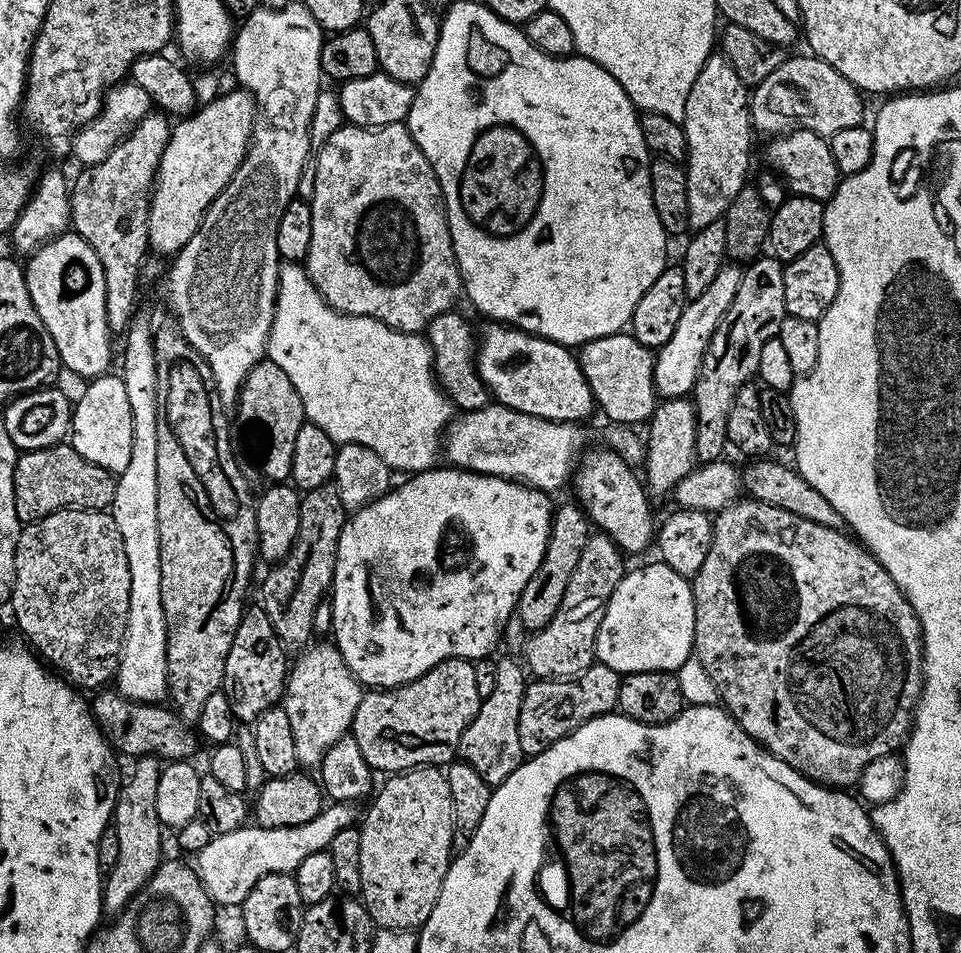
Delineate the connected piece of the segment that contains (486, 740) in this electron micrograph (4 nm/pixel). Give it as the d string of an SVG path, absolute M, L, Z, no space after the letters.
M503 659L496 660L494 690L481 699L478 714L474 714L470 726L466 726L466 730L462 734L458 753L459 759L466 761L470 766L474 766L474 770L478 770L478 774L482 774L482 778L486 778L486 782L493 786L501 784L506 778L510 778L510 774L514 774L514 770L518 770L518 766L524 763L526 759L522 745L518 743L518 714L522 710L522 698L524 691L528 689L530 680L526 675L525 665L519 659Z

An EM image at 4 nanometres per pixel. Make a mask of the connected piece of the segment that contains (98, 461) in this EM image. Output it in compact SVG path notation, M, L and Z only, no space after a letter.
M105 374L89 379L72 409L72 427L70 443L86 462L94 462L94 466L102 466L102 470L119 474L130 466L130 450L132 449L132 415L130 401L126 398L126 386L123 375Z

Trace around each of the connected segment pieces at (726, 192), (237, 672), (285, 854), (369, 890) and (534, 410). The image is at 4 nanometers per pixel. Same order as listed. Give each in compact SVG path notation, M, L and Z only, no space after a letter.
M713 54L706 58L702 70L698 70L698 78L694 78L694 86L690 86L690 95L686 98L686 114L682 121L686 134L688 158L686 161L686 198L690 198L689 229L710 226L710 222L723 220L728 212L730 202L738 198L738 190L746 187L744 180L748 176L748 167L752 164L752 114L750 111L749 85L738 78L734 66L722 54Z
M262 606L245 607L244 617L238 622L238 630L234 633L234 642L230 646L230 654L226 654L226 670L222 690L226 698L230 698L230 710L237 721L254 722L266 710L277 707L283 701L284 688L288 684L290 656L286 653L286 645L278 638L274 626L270 623L270 614Z
M332 802L321 808L319 814L310 818L310 822L302 822L302 826L274 826L273 828L245 826L238 830L230 830L230 834L213 836L210 843L202 846L202 850L195 853L196 873L199 874L200 881L204 883L204 889L210 894L213 904L239 906L243 904L246 894L250 894L250 890L254 890L254 882L258 882L258 878L266 878L266 874L295 873L298 862L303 862L309 854L318 854L327 850L330 846L330 838L334 838L334 834L338 834L338 830L346 830L357 823L358 812L356 816L354 809L352 804Z
M436 766L410 768L407 772L389 775L385 780L388 781L381 788L379 785L378 791L371 797L367 805L368 813L365 816L363 813L359 825L362 847L358 863L362 869L362 886L358 896L377 929L412 932L420 929L426 918L430 918L430 910L434 910L438 894L442 894L442 882L448 873L448 865L454 859L452 836L456 823L452 813L450 786L444 772Z
M488 322L485 325L484 333L481 331L478 336L476 369L495 403L505 404L522 414L534 414L538 418L561 422L584 422L592 408L594 412L592 391L571 347L541 336L531 336L529 332L506 324Z

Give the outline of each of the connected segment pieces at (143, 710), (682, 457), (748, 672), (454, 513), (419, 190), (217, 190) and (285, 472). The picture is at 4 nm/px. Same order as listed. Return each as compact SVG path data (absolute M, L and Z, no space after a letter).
M100 690L91 697L90 707L96 725L103 732L105 740L121 757L155 756L164 762L188 760L192 752L192 736L189 725L160 704L140 704L137 700L127 700L119 691Z
M679 396L669 400L661 399L656 405L654 414L646 422L648 436L642 461L643 479L646 488L653 497L675 493L678 482L686 478L698 461L694 450L694 430L696 429L696 407L691 399Z
M740 498L715 513L710 554L706 554L702 570L691 577L690 583L694 598L695 659L700 660L702 666L706 666L706 674L714 678L720 704L728 715L733 716L738 726L742 726L742 730L746 730L746 734L760 747L801 772L806 779L844 790L849 787L847 784L855 785L859 781L862 770L870 761L879 756L893 755L905 743L912 727L924 675L920 620L894 578L890 578L880 561L847 531L816 524L813 520L790 514L790 510L770 506L761 500Z
M455 466L429 468L427 472L417 472L405 480L408 480L405 484L397 483L374 502L351 513L345 519L344 529L338 538L338 554L330 589L333 606L331 635L346 666L350 666L361 685L372 690L399 688L401 684L409 684L441 664L443 660L455 658L475 662L485 659L491 653L488 651L495 644L497 647L501 643L506 622L515 613L518 598L522 590L526 590L526 582L530 582L534 570L538 570L542 562L542 554L546 554L546 542L552 529L553 497L540 488L530 488L518 480L506 480L503 476L482 476L479 472L469 472Z
M345 123L327 138L320 150L315 153L314 161L317 166L315 175L314 196L310 201L314 227L310 233L310 250L306 261L306 271L314 286L322 294L322 298L331 308L345 312L351 316L369 316L400 332L423 333L430 321L438 314L449 311L452 304L462 292L460 267L454 254L454 246L448 229L448 219L444 209L444 199L438 178L422 150L414 142L407 123L387 124L381 128L363 128L357 124Z
M225 91L209 104L197 107L190 116L177 119L172 124L172 133L166 142L162 162L156 171L156 182L152 185L152 203L148 206L148 242L153 253L171 257L182 251L186 242L194 238L198 226L204 217L204 211L222 194L222 190L234 178L234 170L244 161L248 142L252 138L252 127L256 117L256 102L250 92Z
M259 360L246 374L240 388L240 399L234 405L234 420L240 423L240 432L256 447L256 456L264 463L264 472L272 482L284 482L292 475L294 441L298 430L306 423L302 398L294 390L294 382L273 360Z

